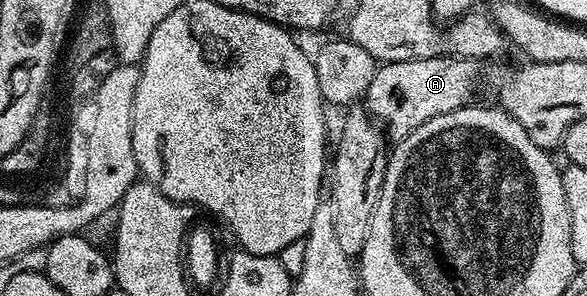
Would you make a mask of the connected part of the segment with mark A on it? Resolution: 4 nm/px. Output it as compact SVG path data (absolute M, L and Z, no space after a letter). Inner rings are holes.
M455 57L380 63L374 73L374 81L370 81L366 96L367 110L377 124L383 127L384 123L383 130L389 140L405 139L414 133L414 129L418 129L418 125L430 121L430 117L469 106L473 102L472 94L476 91L480 67L481 64L475 59Z

